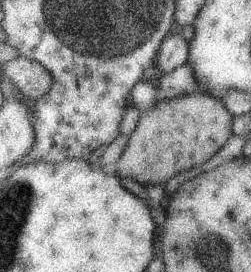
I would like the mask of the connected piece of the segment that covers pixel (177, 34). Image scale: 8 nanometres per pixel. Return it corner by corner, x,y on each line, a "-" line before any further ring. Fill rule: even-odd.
178,29
168,36
158,59
157,68
160,72
164,75
171,74
186,65
190,59
190,53
192,53
190,43
191,41
188,41

